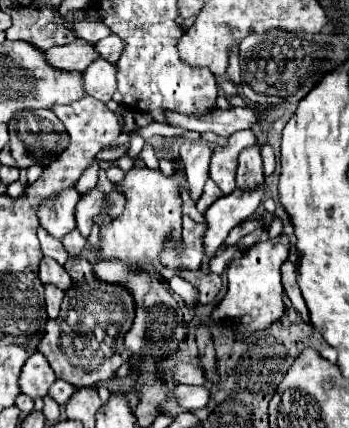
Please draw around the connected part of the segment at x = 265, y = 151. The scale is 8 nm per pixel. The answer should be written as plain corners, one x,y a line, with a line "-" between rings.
269,142
263,144
261,156
263,156
263,172
265,172
265,176
269,176
275,170
275,152
273,152
273,148
271,148

